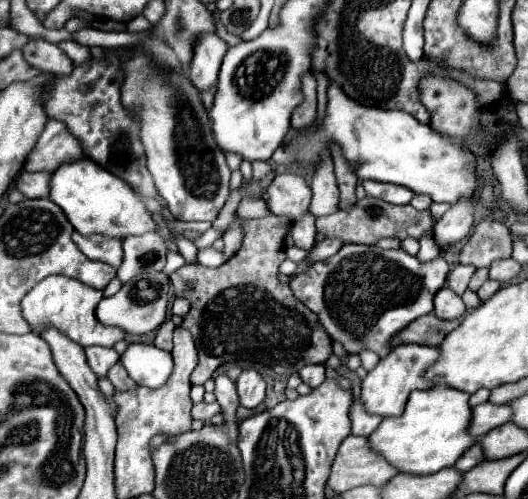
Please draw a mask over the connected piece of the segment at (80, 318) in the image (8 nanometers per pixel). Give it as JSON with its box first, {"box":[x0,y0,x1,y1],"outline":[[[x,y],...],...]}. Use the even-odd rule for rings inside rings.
{"box":[22,275,124,347],"outline":[[[52,275],[26,293],[26,297],[22,299],[22,315],[30,323],[30,329],[38,335],[46,327],[54,327],[80,347],[92,347],[92,345],[112,347],[114,343],[124,339],[124,331],[120,331],[118,327],[106,327],[96,319],[94,309],[102,297],[104,297],[102,291],[92,289],[76,279],[64,275]]]}

